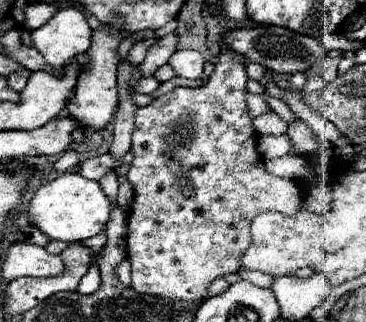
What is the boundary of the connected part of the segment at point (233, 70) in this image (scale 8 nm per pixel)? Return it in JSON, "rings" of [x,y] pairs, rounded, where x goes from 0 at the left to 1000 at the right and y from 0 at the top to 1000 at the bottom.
{"rings":[[[604,124],[604,155],[620,161],[620,168],[604,168],[598,199],[587,205],[582,230],[571,236],[571,248],[555,267],[544,267],[544,273],[473,273],[467,286],[423,304],[407,329],[380,335],[374,354],[369,354],[369,404],[363,404],[363,447],[358,447],[363,503],[352,516],[352,540],[347,540],[347,559],[363,578],[363,634],[352,646],[352,683],[347,683],[347,708],[352,708],[352,727],[347,727],[347,801],[358,801],[358,826],[363,826],[363,839],[358,839],[358,888],[380,913],[423,913],[423,919],[445,919],[445,925],[467,925],[467,932],[544,938],[560,919],[566,888],[587,863],[653,839],[664,783],[680,770],[680,752],[686,752],[686,727],[680,727],[686,683],[708,658],[762,652],[762,658],[779,658],[779,665],[801,665],[822,640],[828,596],[811,578],[811,565],[757,553],[757,547],[746,547],[746,540],[735,540],[724,528],[719,491],[708,491],[708,472],[697,466],[697,441],[702,441],[697,416],[702,410],[691,398],[691,366],[686,366],[675,317],[669,317],[669,286],[675,286],[669,205],[653,186],[642,186],[637,174],[626,174],[626,161],[637,161],[637,155],[609,124]]]}

